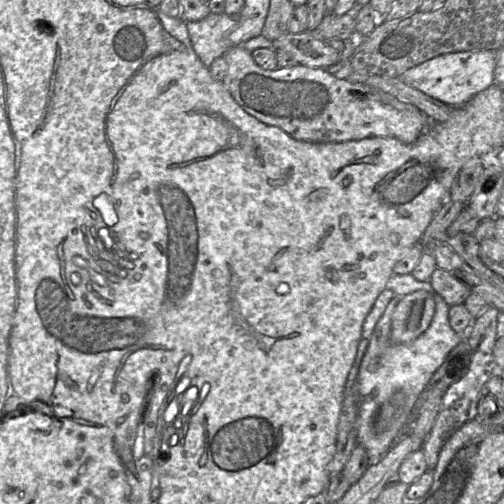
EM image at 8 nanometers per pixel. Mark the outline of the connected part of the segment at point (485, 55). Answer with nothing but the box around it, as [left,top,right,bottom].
[398,50,498,108]

